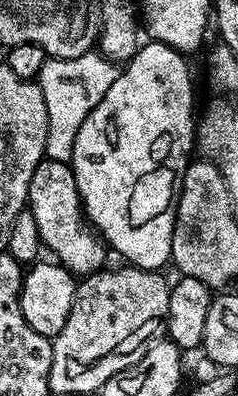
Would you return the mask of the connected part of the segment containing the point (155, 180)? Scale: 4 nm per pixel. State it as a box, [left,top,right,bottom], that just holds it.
[69,42,196,271]

